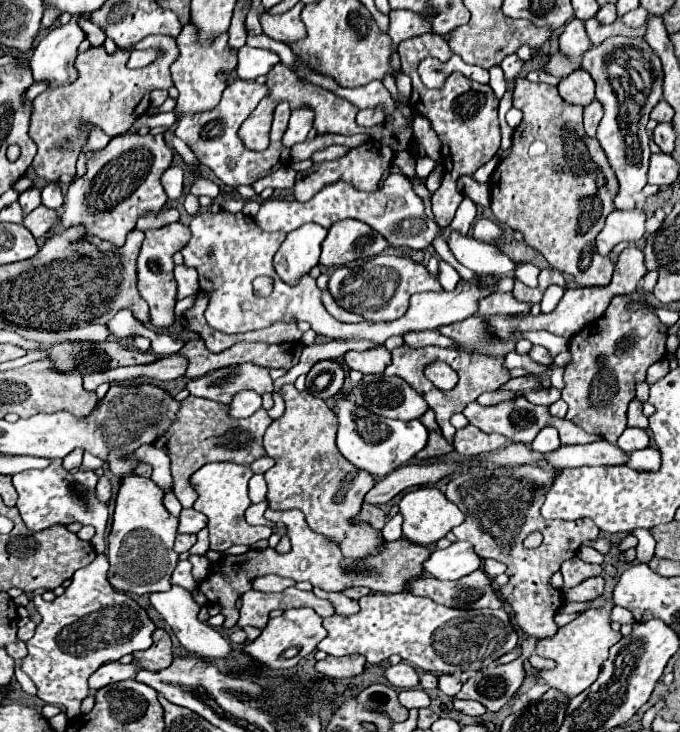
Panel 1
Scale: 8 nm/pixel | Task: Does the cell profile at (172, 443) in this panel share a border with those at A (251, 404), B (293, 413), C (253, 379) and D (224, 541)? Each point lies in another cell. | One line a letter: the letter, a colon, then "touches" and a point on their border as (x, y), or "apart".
A: touches (239, 418)
B: touches (262, 438)
C: touches (208, 398)
D: touches (195, 490)

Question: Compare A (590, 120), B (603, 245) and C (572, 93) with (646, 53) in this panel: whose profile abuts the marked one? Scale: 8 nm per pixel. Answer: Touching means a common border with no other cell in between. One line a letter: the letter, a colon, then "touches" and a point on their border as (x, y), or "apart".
A: touches (602, 114)
B: touches (625, 210)
C: touches (591, 78)

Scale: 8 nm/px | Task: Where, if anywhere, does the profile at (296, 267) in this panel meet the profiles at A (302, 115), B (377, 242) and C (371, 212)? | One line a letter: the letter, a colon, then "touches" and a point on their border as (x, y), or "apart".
A: apart
B: touches (320, 246)
C: touches (308, 222)

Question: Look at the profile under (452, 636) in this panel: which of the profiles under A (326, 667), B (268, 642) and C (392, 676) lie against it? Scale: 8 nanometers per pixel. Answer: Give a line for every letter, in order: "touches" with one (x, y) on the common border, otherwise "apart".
A: touches (350, 654)
B: touches (325, 635)
C: touches (411, 665)

